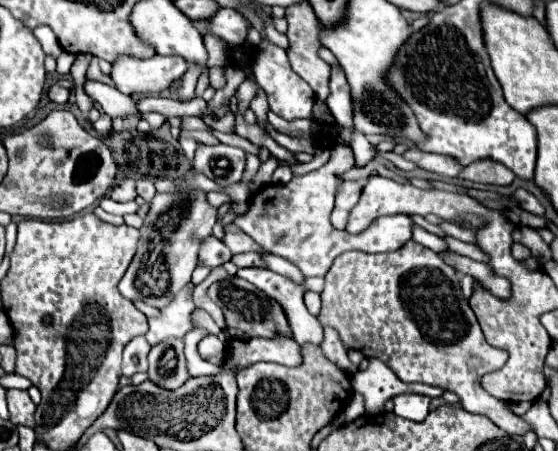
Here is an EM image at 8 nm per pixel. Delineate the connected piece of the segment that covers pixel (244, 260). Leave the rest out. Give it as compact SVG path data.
M238 253L238 255L232 255L232 259L230 259L234 265L238 265L238 267L252 267L252 265L260 265L260 267L266 267L264 265L264 261L256 255L256 253Z

